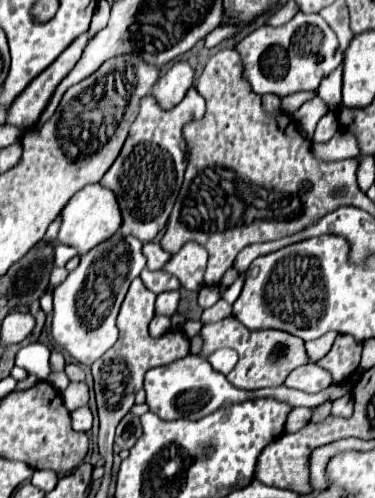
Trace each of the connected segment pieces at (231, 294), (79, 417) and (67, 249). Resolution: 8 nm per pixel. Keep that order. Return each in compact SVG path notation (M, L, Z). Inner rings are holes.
M245 272L243 274L239 274L239 278L223 292L223 298L229 302L229 304L233 304L235 300L237 300L237 296L241 294L241 288L243 288L243 278L245 278Z
M83 406L81 410L75 410L71 414L71 418L73 418L73 430L77 430L77 432L89 432L91 430L93 416L91 416L91 410L87 406Z
M59 244L59 246L55 248L55 266L65 266L65 264L67 264L71 258L75 258L75 256L79 256L77 250L73 250L71 246Z

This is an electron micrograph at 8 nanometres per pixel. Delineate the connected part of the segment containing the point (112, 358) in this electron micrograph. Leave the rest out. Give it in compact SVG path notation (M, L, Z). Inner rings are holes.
M139 278L131 282L131 288L123 300L121 312L117 316L117 328L119 328L119 340L113 348L107 350L105 356L101 356L93 366L93 380L95 380L95 398L97 398L97 412L99 412L99 452L105 458L105 468L109 472L109 466L113 464L113 438L115 428L121 422L125 414L135 404L135 394L143 388L145 372L155 366L171 364L179 358L185 358L189 354L189 340L179 330L169 330L167 334L159 338L151 338L147 326L153 318L153 304L155 294L149 292Z

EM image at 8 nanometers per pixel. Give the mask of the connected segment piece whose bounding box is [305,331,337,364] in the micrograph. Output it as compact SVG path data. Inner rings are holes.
M331 331L329 334L321 336L319 340L309 341L305 344L307 356L311 358L311 360L309 360L309 364L317 364L317 360L329 352L329 348L331 348L331 344L333 344L335 340L335 336L337 336L337 332Z

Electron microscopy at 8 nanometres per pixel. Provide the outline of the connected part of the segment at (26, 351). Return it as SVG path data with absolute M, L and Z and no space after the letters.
M41 342L27 344L17 352L15 364L19 368L23 368L27 374L35 374L39 380L47 380L47 376L51 374L49 348L45 344L41 344Z

